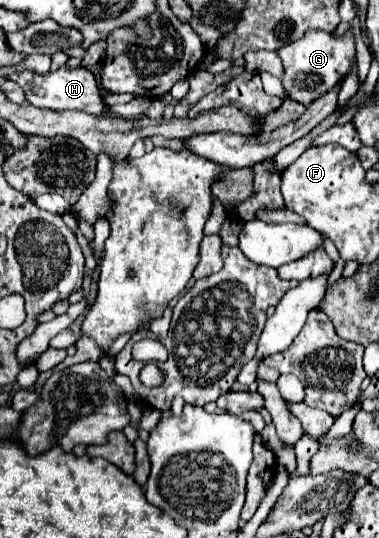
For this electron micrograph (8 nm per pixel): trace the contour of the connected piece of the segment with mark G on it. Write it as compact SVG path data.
M308 30L296 42L290 42L280 50L276 50L276 54L280 56L284 66L282 74L284 92L288 94L288 98L308 106L310 102L318 100L328 90L332 90L336 84L342 84L342 80L352 72L356 56L356 40L350 30L346 30L342 36L324 30Z

